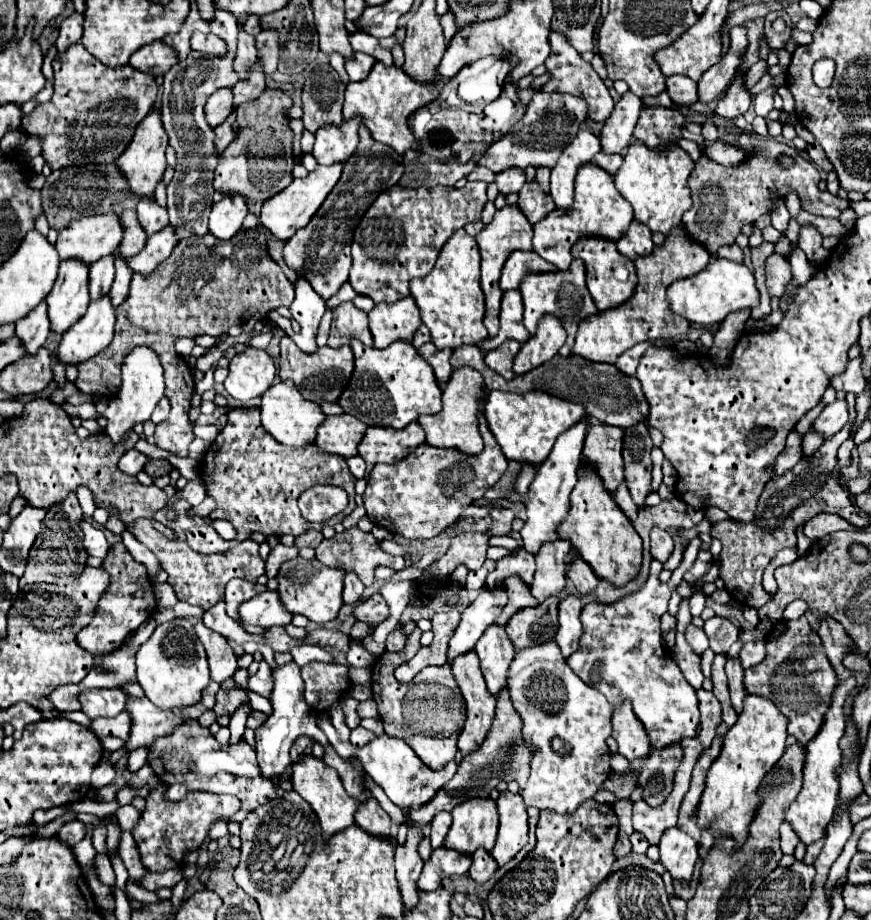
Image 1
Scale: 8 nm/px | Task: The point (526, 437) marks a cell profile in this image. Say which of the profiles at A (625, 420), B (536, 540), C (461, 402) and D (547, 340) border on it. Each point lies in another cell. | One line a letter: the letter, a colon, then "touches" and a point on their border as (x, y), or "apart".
A: touches (545, 393)
B: touches (557, 438)
C: touches (483, 401)
D: apart

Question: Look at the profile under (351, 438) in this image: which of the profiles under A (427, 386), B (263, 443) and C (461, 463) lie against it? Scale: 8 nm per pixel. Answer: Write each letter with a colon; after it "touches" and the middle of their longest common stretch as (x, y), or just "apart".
A: touches (357, 418)
B: touches (328, 452)
C: apart

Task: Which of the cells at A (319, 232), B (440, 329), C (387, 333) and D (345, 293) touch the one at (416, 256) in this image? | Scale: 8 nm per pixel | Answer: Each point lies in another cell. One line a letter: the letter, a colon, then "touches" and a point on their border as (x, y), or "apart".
A: touches (357, 224)
B: touches (435, 262)
C: touches (393, 301)
D: touches (352, 287)

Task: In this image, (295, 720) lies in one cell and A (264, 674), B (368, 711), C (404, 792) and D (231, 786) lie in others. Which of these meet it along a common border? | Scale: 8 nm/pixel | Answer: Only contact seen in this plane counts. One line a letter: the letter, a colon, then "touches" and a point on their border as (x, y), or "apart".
A: touches (273, 684)
B: apart
C: touches (321, 730)
D: touches (260, 767)

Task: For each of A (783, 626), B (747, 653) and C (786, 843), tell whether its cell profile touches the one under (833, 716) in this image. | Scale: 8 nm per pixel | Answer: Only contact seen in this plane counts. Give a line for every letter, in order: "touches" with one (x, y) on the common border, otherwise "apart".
A: touches (825, 714)
B: apart
C: touches (792, 828)

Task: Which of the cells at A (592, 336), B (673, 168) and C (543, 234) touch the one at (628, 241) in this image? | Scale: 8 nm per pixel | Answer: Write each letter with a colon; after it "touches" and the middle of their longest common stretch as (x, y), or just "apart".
A: touches (645, 255)
B: touches (644, 224)
C: touches (624, 233)

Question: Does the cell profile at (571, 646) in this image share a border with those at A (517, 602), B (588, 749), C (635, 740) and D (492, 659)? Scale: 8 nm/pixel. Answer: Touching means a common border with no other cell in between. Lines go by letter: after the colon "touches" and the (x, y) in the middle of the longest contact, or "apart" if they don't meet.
A: apart
B: touches (559, 649)
C: apart
D: apart

